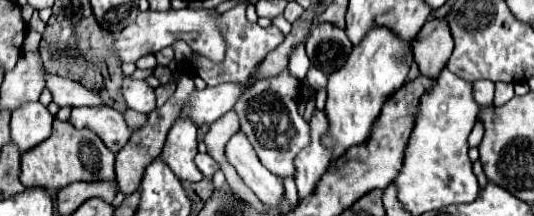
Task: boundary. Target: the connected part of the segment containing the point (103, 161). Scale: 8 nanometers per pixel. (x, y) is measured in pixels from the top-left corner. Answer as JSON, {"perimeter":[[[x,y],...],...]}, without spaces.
{"perimeter":[[[53,120],[53,134],[35,150],[27,150],[21,154],[21,184],[43,186],[49,192],[57,192],[59,188],[71,182],[91,182],[91,180],[115,180],[115,154],[103,144],[103,140],[93,130],[75,130],[71,122]]]}

